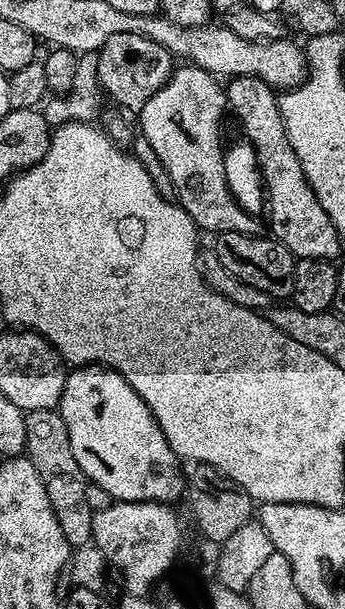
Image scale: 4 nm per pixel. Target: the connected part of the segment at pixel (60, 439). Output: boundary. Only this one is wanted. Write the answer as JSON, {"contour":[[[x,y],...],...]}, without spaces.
{"contour":[[[37,409],[25,414],[27,430],[26,458],[31,460],[33,469],[37,469],[37,477],[45,485],[45,493],[49,497],[49,505],[53,505],[53,517],[57,517],[57,525],[61,525],[61,533],[71,548],[86,547],[93,540],[93,517],[95,512],[89,509],[85,489],[88,480],[81,473],[81,465],[77,465],[77,457],[73,457],[73,445],[69,445],[69,429],[65,429],[65,421],[55,409]]]}

